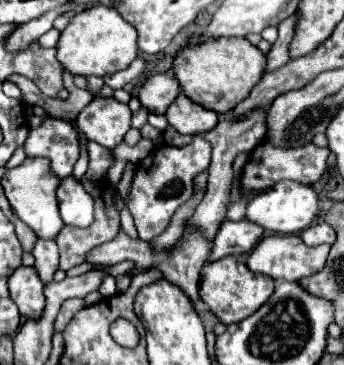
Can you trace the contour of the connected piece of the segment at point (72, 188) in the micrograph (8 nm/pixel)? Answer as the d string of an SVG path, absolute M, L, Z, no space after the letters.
M70 175L68 179L60 179L56 197L64 223L88 227L94 221L94 199L86 193L80 181L74 179L74 175Z

